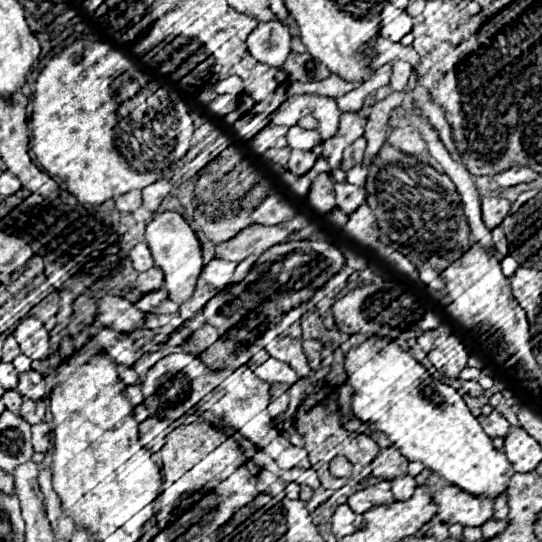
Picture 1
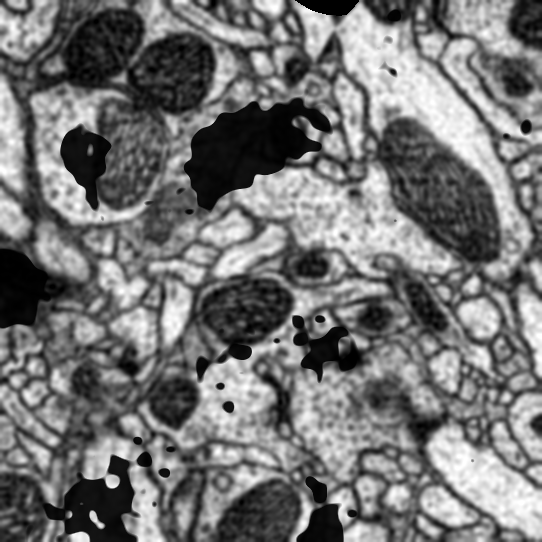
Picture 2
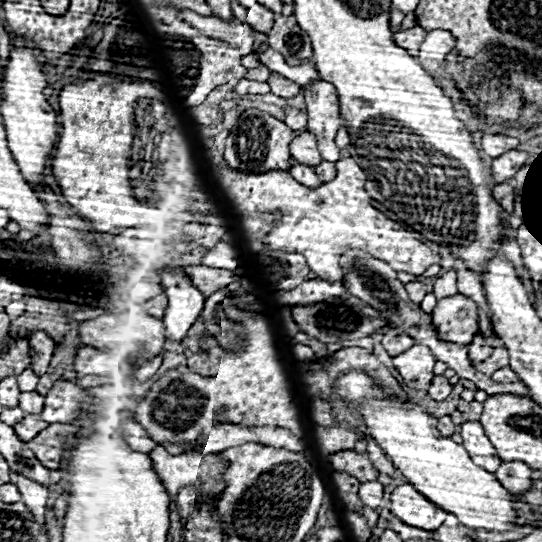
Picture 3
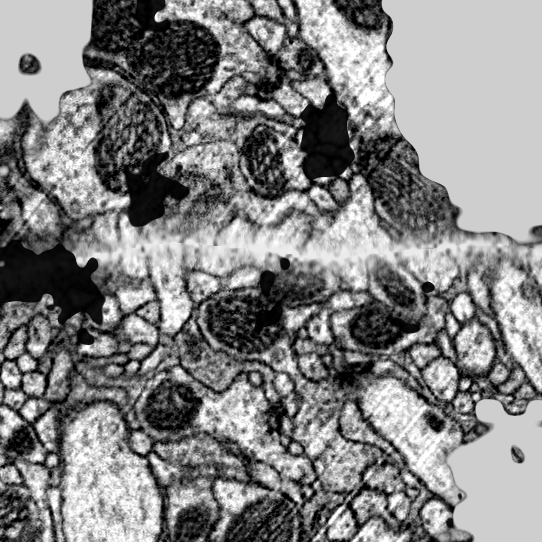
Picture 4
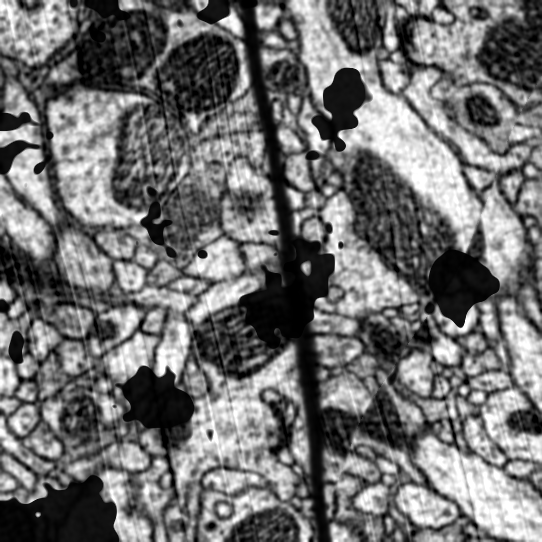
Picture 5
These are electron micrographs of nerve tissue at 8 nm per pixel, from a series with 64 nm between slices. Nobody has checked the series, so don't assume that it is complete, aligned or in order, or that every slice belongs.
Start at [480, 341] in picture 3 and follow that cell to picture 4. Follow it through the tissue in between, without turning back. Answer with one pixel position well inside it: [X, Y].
[499, 375]

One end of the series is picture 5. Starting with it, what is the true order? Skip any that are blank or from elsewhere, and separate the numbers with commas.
5, 2, 3, 4, 1

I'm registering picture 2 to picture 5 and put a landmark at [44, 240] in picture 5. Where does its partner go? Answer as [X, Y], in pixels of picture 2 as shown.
[29, 238]

